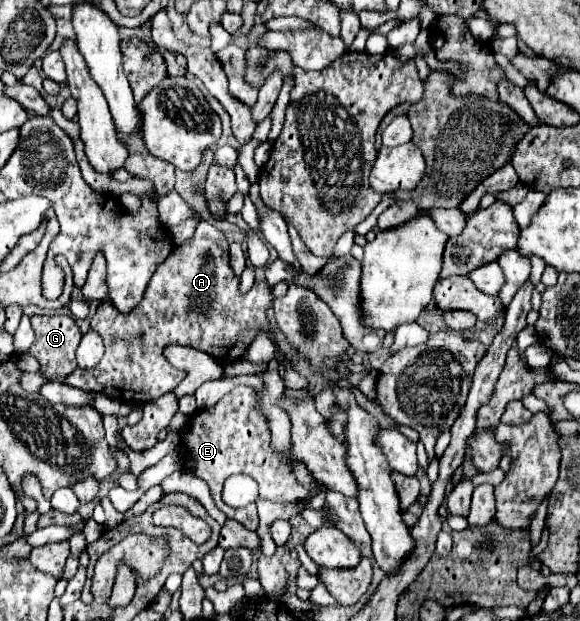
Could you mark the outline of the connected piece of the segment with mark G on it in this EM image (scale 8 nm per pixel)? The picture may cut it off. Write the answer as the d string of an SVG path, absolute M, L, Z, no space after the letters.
M31 316L35 342L29 350L41 364L49 380L63 382L75 368L75 350L81 342L81 330L71 316Z

